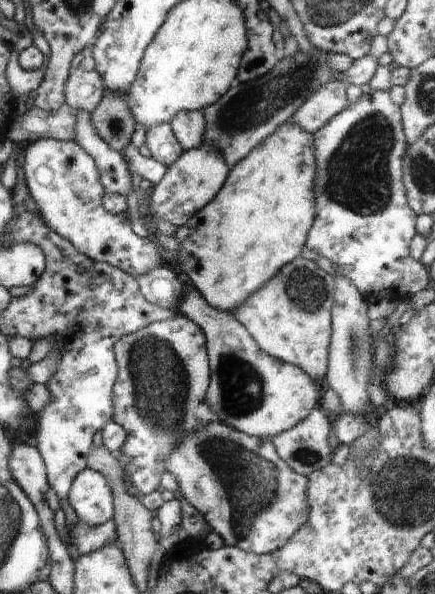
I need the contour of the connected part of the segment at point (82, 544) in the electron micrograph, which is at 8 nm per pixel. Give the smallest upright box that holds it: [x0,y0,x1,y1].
[62,519,117,555]

